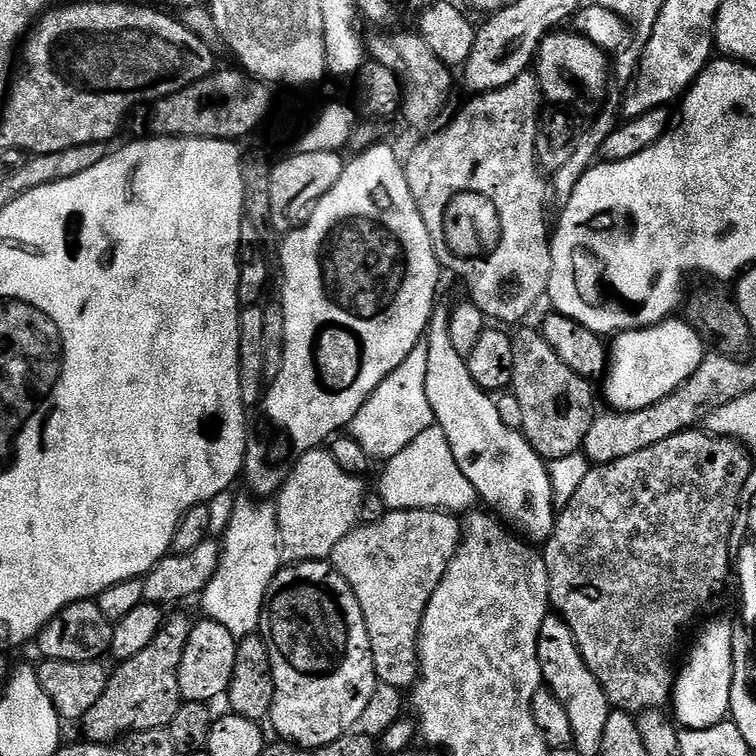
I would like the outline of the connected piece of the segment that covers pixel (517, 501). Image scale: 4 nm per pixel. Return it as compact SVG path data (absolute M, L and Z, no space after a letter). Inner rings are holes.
M444 306L437 307L432 313L432 321L428 324L426 343L426 398L436 415L436 424L446 434L446 442L450 442L450 450L454 454L454 462L458 462L458 470L466 474L470 486L474 486L477 497L489 504L487 507L501 521L509 525L516 524L515 531L525 541L543 542L550 538L550 534L556 529L557 505L552 499L552 487L548 477L547 463L533 450L523 431L506 426L498 414L496 400L489 393L483 392L470 378L468 361L450 342L448 333L449 309Z

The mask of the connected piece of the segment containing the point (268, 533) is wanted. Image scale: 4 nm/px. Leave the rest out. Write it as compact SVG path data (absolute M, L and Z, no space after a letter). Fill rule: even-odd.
M247 499L236 501L230 526L222 537L218 570L202 593L203 615L226 626L226 630L230 630L230 634L237 638L251 636L259 629L260 613L264 611L266 603L266 590L282 567L275 503Z

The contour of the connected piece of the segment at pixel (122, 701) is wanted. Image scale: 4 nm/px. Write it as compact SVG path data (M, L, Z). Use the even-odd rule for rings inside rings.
M169 615L156 631L150 646L134 654L134 658L123 661L117 667L120 669L109 675L102 698L94 702L94 707L84 715L82 721L83 739L87 743L108 746L129 732L168 727L182 703L178 690L178 666L182 666L182 654L186 650L191 629L192 624L186 617Z

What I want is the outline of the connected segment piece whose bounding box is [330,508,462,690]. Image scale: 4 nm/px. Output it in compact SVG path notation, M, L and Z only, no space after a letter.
M435 508L388 510L381 521L360 524L338 546L330 563L346 578L362 606L362 618L370 638L376 679L386 686L408 690L418 679L416 641L426 606L438 590L450 562L460 549L462 524L451 512Z

